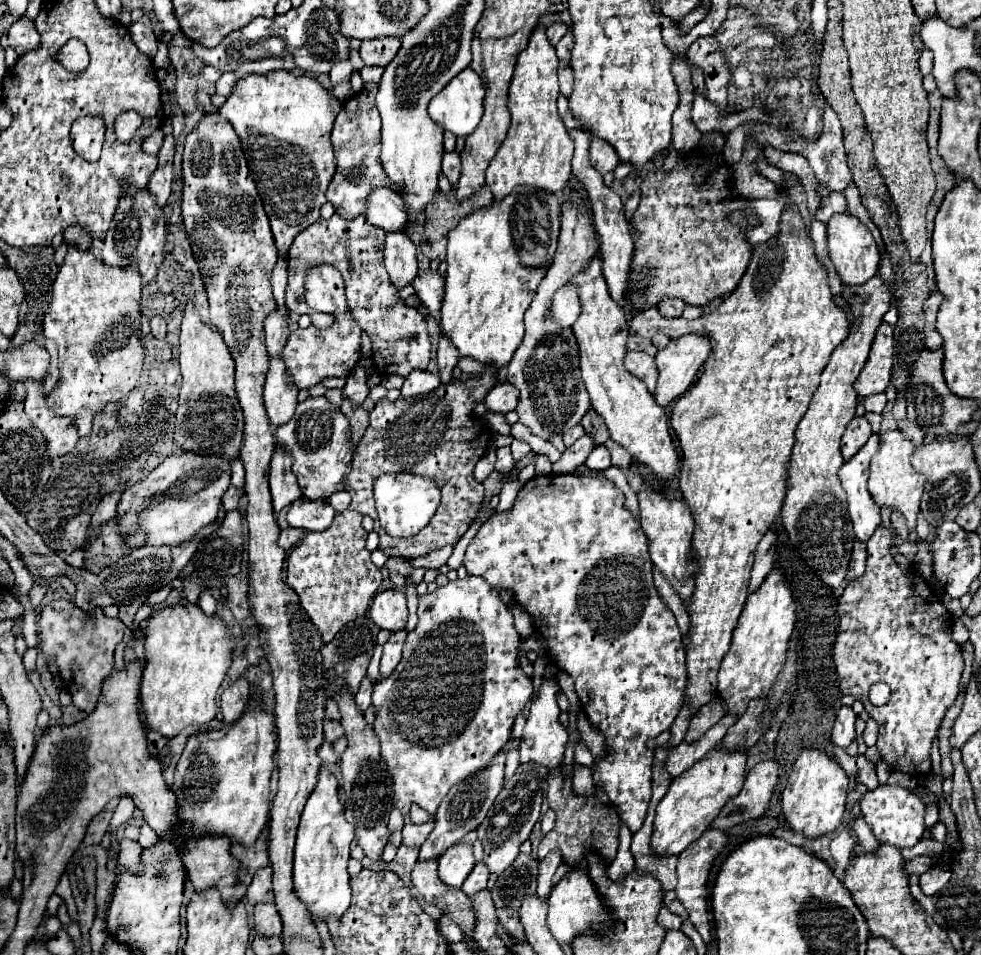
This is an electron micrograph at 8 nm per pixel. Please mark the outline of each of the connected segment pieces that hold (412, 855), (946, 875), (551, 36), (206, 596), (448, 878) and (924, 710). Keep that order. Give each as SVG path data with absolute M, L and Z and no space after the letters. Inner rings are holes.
M402 844L400 850L398 850L398 854L396 854L396 858L394 858L392 862L384 862L384 860L376 860L376 862L372 862L372 860L368 860L368 857L365 856L362 859L361 864L364 868L370 870L392 870L392 872L396 872L396 874L402 878L402 882L412 890L410 872L412 872L416 860L418 860L418 850L408 848L408 846Z
M932 866L920 876L920 888L924 894L940 892L952 880L952 870L946 866Z
M556 22L556 24L548 26L548 28L546 28L548 40L550 40L552 44L558 44L558 40L566 34L566 30L568 30L568 26L566 26L566 24L562 24L562 22Z
M204 592L204 594L200 596L198 606L200 606L200 610L202 610L204 614L208 614L208 616L214 616L214 612L216 612L216 600L212 598L210 592Z
M454 844L438 858L438 876L446 886L460 888L470 870L474 868L472 846Z
M880 526L868 540L868 560L862 578L854 578L854 582L848 582L838 600L840 632L832 646L832 658L836 664L842 694L852 694L854 698L862 700L866 712L880 726L876 746L880 750L882 760L894 772L924 776L930 772L930 748L938 726L958 696L964 660L962 648L952 640L954 618L948 614L938 596L932 594L924 578L914 568L908 574L900 570L888 548L890 534L884 526ZM876 682L884 682L890 686L892 696L886 706L874 706L868 700L868 690Z

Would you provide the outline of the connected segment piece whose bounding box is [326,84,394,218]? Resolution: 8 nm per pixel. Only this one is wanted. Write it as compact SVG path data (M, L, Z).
M364 84L362 92L348 98L332 130L336 174L330 180L326 198L334 204L336 214L342 214L342 218L356 218L358 214L364 214L364 198L372 188L388 186L394 190L394 186L388 182L388 176L380 166L380 116L374 104L376 90L376 84Z

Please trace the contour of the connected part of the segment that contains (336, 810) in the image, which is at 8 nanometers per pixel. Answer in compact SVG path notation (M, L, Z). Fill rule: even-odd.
M320 772L318 774L318 784L314 792L310 794L300 826L298 826L298 836L296 836L296 848L294 848L294 894L300 902L308 906L308 914L312 916L312 922L322 920L326 922L330 916L340 918L348 906L350 906L350 874L346 872L346 864L350 858L350 842L354 840L354 826L346 822L344 818L344 806L338 800L338 780L330 772Z

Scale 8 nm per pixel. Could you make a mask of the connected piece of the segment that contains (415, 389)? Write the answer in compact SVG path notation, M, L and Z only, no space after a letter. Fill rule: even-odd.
M414 370L414 372L410 372L410 376L406 378L406 382L402 386L402 396L412 398L418 394L428 394L428 392L436 390L438 386L440 386L440 378L436 374L430 374L426 370Z

